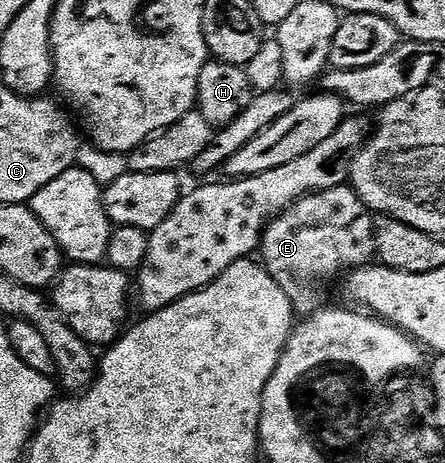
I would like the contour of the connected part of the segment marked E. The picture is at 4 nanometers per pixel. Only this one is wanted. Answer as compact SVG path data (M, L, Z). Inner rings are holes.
M350 185L315 191L312 195L299 199L292 207L287 207L267 224L261 240L262 255L261 265L277 281L277 285L285 289L291 299L294 314L299 317L314 315L324 306L323 283L331 283L339 274L342 276L344 273L350 273L356 267L366 267L376 258L373 212Z

